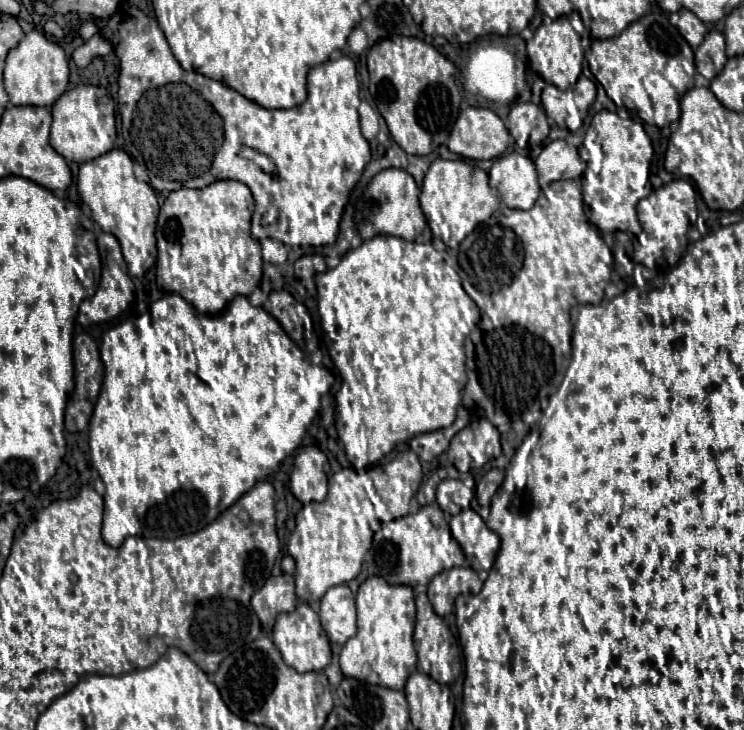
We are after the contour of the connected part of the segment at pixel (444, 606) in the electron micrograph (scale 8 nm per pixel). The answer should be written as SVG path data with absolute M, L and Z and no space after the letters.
M461 566L437 574L427 588L427 596L435 612L439 616L445 616L453 610L455 598L459 594L479 594L481 586L483 582L479 580L479 576L469 566Z

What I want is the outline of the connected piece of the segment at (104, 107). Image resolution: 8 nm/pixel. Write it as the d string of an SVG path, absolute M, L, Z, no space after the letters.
M75 86L67 90L51 108L53 126L51 126L51 146L69 162L87 162L93 160L115 146L115 102L109 92L101 86Z

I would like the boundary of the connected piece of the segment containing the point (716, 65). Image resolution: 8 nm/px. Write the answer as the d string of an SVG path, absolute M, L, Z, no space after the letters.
M709 32L703 44L695 50L695 66L697 72L707 80L713 80L725 66L725 36L721 32Z

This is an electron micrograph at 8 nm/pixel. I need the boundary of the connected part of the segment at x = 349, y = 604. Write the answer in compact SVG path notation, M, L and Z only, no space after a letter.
M333 586L321 600L319 618L323 630L327 632L333 644L345 644L349 638L357 634L355 622L355 598L349 586Z

